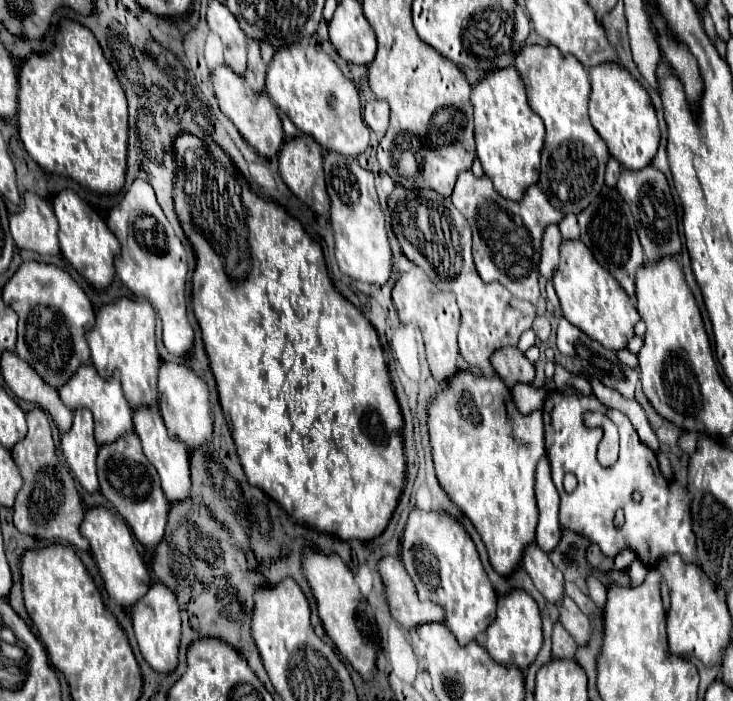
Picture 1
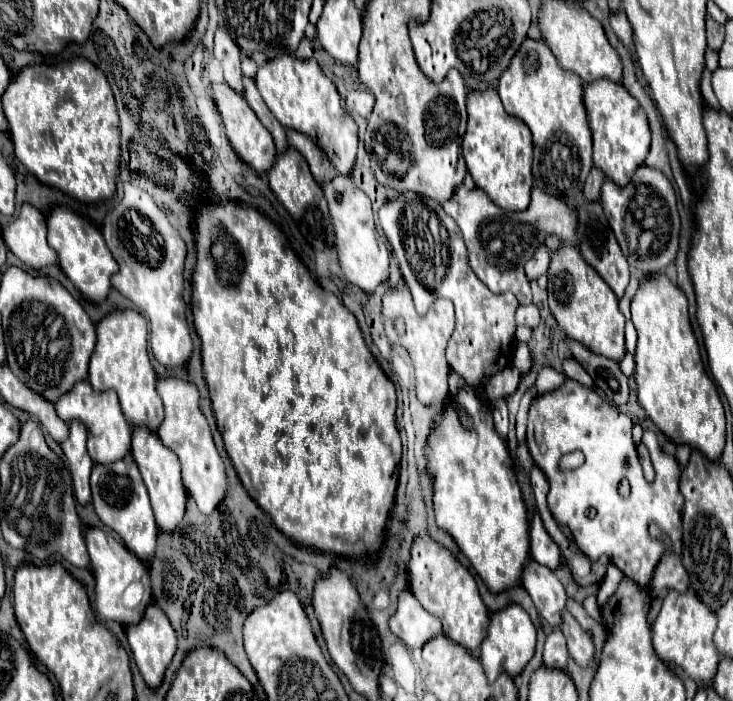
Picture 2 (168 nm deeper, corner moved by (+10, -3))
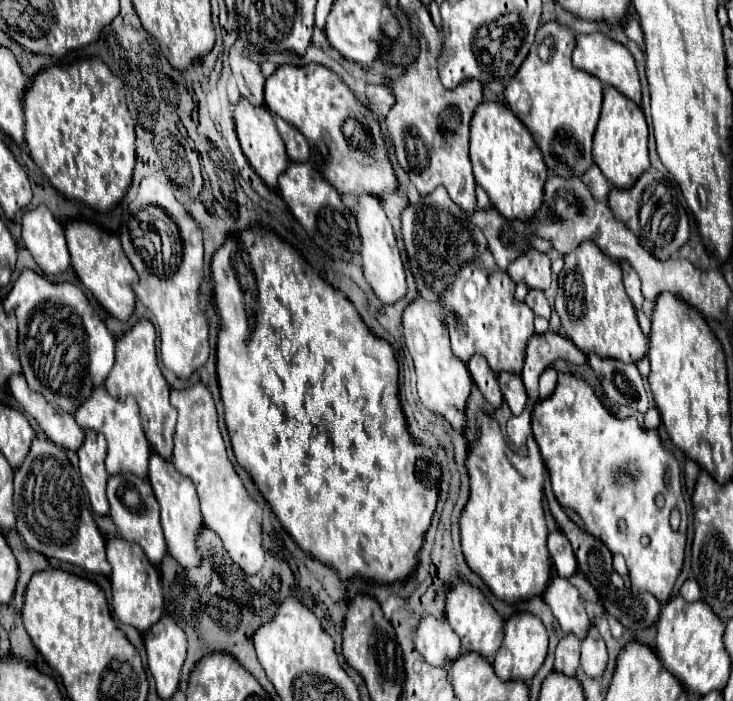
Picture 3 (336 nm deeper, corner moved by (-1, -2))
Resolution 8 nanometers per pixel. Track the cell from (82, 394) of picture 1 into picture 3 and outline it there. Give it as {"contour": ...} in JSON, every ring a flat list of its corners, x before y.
{"contour":[[97,387,91,393,91,397,87,399,87,403,83,403,83,407,79,407,75,411,75,421,83,429,95,429,97,433,105,435,105,439,107,439,105,465,111,475,113,473,133,473,139,477,147,477,147,461,151,455,151,445,141,429,139,407,137,407,135,399,119,401,119,399,107,395,105,387]]}

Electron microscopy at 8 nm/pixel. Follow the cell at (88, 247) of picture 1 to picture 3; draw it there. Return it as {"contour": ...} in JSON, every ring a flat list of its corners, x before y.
{"contour":[[75,219,65,223,65,237,71,253,71,267,75,269,81,283,113,317,125,321,135,307,135,293,131,289,131,283,137,281,137,273,131,267,129,259,125,257,119,239,91,223,75,221]]}

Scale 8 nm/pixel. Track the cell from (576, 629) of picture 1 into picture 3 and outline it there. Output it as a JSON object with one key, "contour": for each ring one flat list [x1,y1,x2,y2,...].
{"contour":[[591,627,585,639,581,641,581,667,589,677,599,679,605,671,605,665,607,665,607,649,603,637,599,635,599,631,595,631,595,627]]}

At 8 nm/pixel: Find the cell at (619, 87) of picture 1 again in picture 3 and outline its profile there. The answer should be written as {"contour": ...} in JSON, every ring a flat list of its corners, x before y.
{"contour":[[605,87,601,119,595,131,595,139,593,139,593,159,613,187,629,189,637,181,637,177,649,169,647,139,649,139,649,131,647,131,643,109,631,103,615,87]]}

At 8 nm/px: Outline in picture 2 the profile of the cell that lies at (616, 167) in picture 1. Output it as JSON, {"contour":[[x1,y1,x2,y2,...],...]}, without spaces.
{"contour":[[592,168,590,174,588,174,588,178,586,178,586,182,584,182,584,188,582,188,582,194,584,194,586,202,600,200,602,182,604,182,604,174,600,174,598,168]]}

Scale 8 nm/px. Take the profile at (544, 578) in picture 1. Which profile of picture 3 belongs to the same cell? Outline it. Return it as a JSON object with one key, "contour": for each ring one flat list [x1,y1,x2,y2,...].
{"contour":[[553,573,543,593,543,599,559,621,563,633,575,633,577,637,585,637,589,629,589,617,573,583]]}

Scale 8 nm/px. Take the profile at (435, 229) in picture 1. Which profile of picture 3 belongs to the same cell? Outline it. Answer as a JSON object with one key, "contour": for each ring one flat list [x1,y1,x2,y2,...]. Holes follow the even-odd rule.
{"contour":[[429,203,409,205,401,213,401,223,409,267,419,293,427,295,427,299,441,301,451,313,447,327,451,333,453,353,463,363,469,363,473,355,483,355,495,373,521,373,525,347,533,335,535,315,529,311,525,301,515,299,517,283,497,267,479,227,469,221,465,211,461,211,459,219,447,209],[437,279,441,279,445,287,441,293,435,291],[453,279,457,281,457,287],[449,283,453,283,453,287],[449,287,451,291,447,293]]}

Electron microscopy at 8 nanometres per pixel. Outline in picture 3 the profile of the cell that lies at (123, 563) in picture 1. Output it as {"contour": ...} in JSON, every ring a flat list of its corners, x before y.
{"contour":[[113,537,113,539,107,541,107,561,113,567,113,571,111,571,111,591,113,591,113,611,115,611,115,617,121,623,133,625,141,633,145,633,163,615,163,593,161,593,161,585,159,585,159,571,149,563,149,559,145,557,143,549,137,543,129,543,129,541,121,539,121,537]]}

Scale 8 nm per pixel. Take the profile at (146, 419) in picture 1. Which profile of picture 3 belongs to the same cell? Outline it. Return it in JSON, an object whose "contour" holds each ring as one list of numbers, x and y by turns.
{"contour":[[155,451,151,453,151,459,149,459,149,481,153,485,155,497,161,507,161,525,163,525,165,541,167,541,171,555,183,567,199,565,201,555,197,551,195,537,197,537,199,529,203,527,203,519,201,519,201,511,199,511,199,499,195,495,195,485,191,483,191,479,183,479,183,475,179,475,179,471,175,471,175,467,171,467,171,461,163,461,161,455,155,455]]}

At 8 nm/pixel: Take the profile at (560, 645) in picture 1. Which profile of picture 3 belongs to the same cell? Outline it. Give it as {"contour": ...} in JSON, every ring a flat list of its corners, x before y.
{"contour":[[565,635,555,651,555,671,561,671,569,677,575,675,579,667,579,645,581,641,575,635]]}

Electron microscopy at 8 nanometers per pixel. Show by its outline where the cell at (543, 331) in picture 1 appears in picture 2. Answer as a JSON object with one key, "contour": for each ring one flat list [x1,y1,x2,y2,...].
{"contour":[[522,304,516,310,516,324,518,326,528,326,528,328,536,328,540,322,540,314,538,308,534,304]]}

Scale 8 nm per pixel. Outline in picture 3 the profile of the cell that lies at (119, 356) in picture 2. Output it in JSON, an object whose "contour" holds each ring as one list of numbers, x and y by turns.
{"contour":[[139,319,129,331,117,337,115,341,115,365,105,381,105,389,115,399,125,399,127,395,135,397,141,411,143,431,153,445,153,449,163,457,171,459,173,455,173,431,177,421,177,411,169,403,169,385,161,375,157,355,155,355,155,327,149,319]]}

